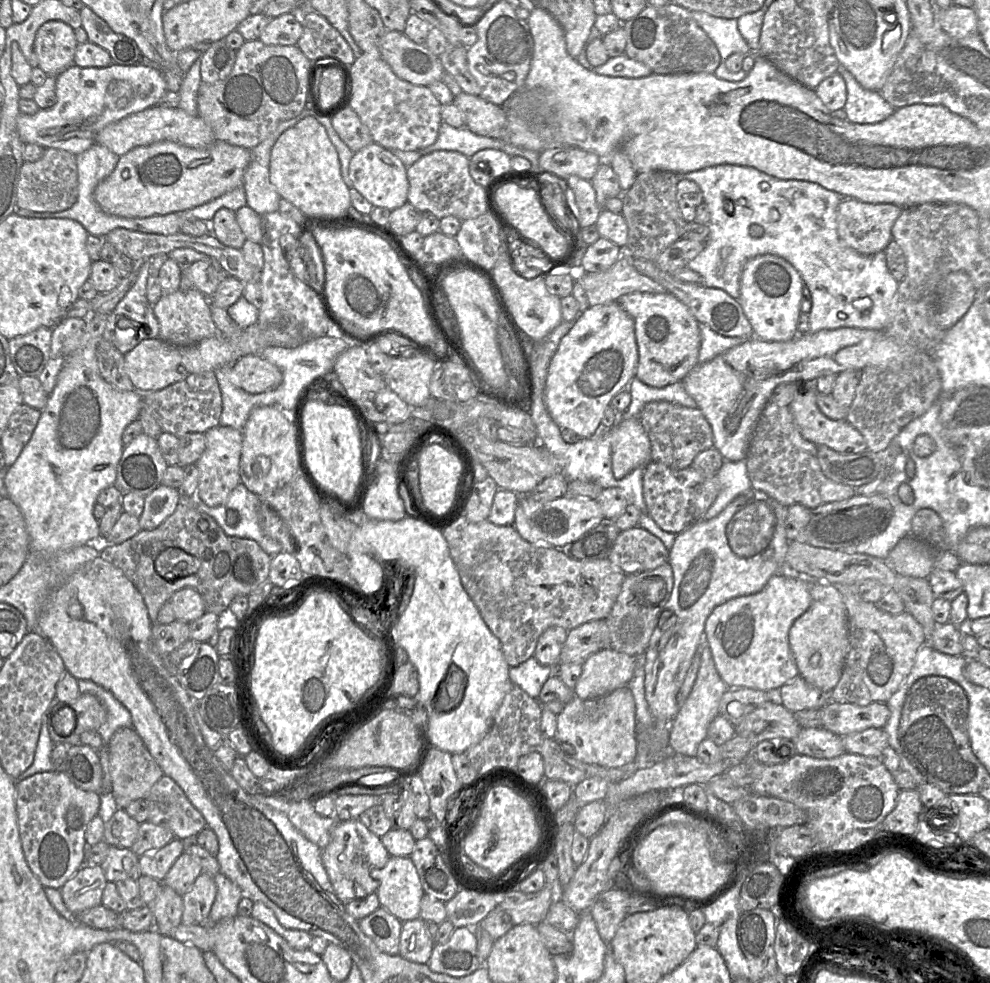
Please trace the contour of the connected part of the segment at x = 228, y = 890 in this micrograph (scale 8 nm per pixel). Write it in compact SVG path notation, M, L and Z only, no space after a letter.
M221 872L214 876L217 893L210 914L203 925L212 927L217 922L238 914L238 904L243 892L238 885Z

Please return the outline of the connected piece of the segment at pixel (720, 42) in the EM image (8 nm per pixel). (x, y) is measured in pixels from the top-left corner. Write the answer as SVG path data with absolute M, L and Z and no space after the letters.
M692 11L692 16L712 39L720 53L721 62L714 72L715 76L726 81L742 78L745 71L733 73L726 67L726 61L731 54L751 53L750 47L738 29L737 19L716 17L702 11Z

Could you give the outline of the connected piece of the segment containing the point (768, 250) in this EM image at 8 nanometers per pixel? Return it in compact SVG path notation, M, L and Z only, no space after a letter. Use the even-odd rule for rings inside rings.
M724 164L676 175L678 181L687 179L699 186L703 203L710 212L706 246L686 266L701 276L702 285L722 289L738 300L741 274L747 261L761 255L774 255L785 259L798 271L811 293L811 333L842 327L885 330L892 323L891 303L898 291L899 282L888 270L885 251L863 255L840 240L837 208L844 196L817 183L780 180L755 168L739 165ZM839 295L845 299L839 300Z

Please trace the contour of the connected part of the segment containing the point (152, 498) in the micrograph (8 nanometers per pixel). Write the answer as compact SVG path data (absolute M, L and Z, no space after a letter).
M159 485L144 497L144 508L139 517L141 530L153 530L173 514L181 502L179 489Z

